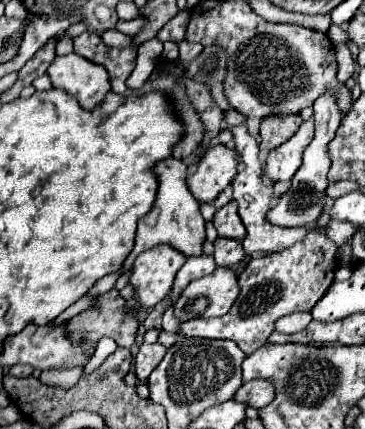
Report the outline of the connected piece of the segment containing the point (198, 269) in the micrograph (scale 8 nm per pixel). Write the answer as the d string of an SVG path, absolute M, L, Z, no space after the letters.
M201 255L197 259L187 259L185 265L179 269L175 281L173 281L173 293L169 295L169 305L175 305L175 301L181 297L183 289L187 287L189 281L197 279L197 277L203 277L203 275L209 275L213 269L215 269L215 259L211 255Z

